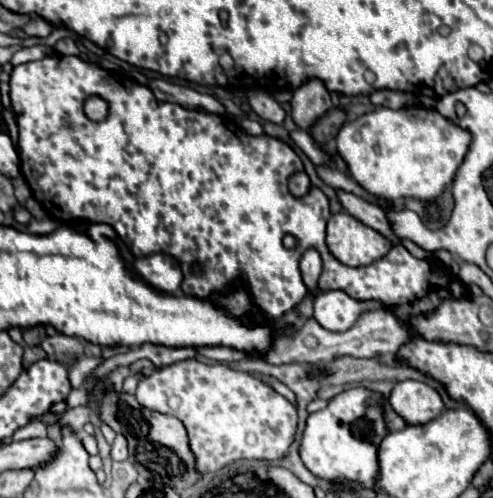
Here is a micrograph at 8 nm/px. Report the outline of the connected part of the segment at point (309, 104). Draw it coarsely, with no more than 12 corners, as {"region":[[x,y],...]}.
{"region":[[312,79],[294,91],[294,123],[310,129],[332,107],[328,89]]}

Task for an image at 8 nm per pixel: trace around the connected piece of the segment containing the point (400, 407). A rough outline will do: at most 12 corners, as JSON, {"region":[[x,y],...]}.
{"region":[[420,381],[396,383],[390,405],[408,425],[444,411],[440,395]]}

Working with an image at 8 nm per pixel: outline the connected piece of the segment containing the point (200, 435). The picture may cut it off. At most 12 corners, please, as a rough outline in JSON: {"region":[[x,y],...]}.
{"region":[[188,359],[140,381],[202,475],[284,459],[298,415],[258,377]]}

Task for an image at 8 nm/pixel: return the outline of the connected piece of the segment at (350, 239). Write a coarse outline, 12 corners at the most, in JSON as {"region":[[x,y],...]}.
{"region":[[346,211],[328,219],[326,245],[340,263],[368,265],[392,247]]}

